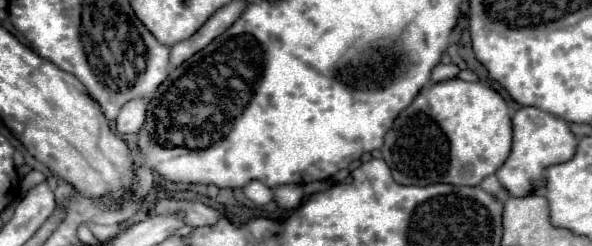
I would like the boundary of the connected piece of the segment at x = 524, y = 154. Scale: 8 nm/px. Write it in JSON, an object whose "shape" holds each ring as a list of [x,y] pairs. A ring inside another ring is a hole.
{"shape":[[[520,108],[512,118],[514,140],[508,160],[496,170],[496,178],[510,196],[528,196],[536,186],[544,184],[544,170],[548,166],[566,162],[576,150],[576,138],[568,130],[568,122],[536,108]]]}

